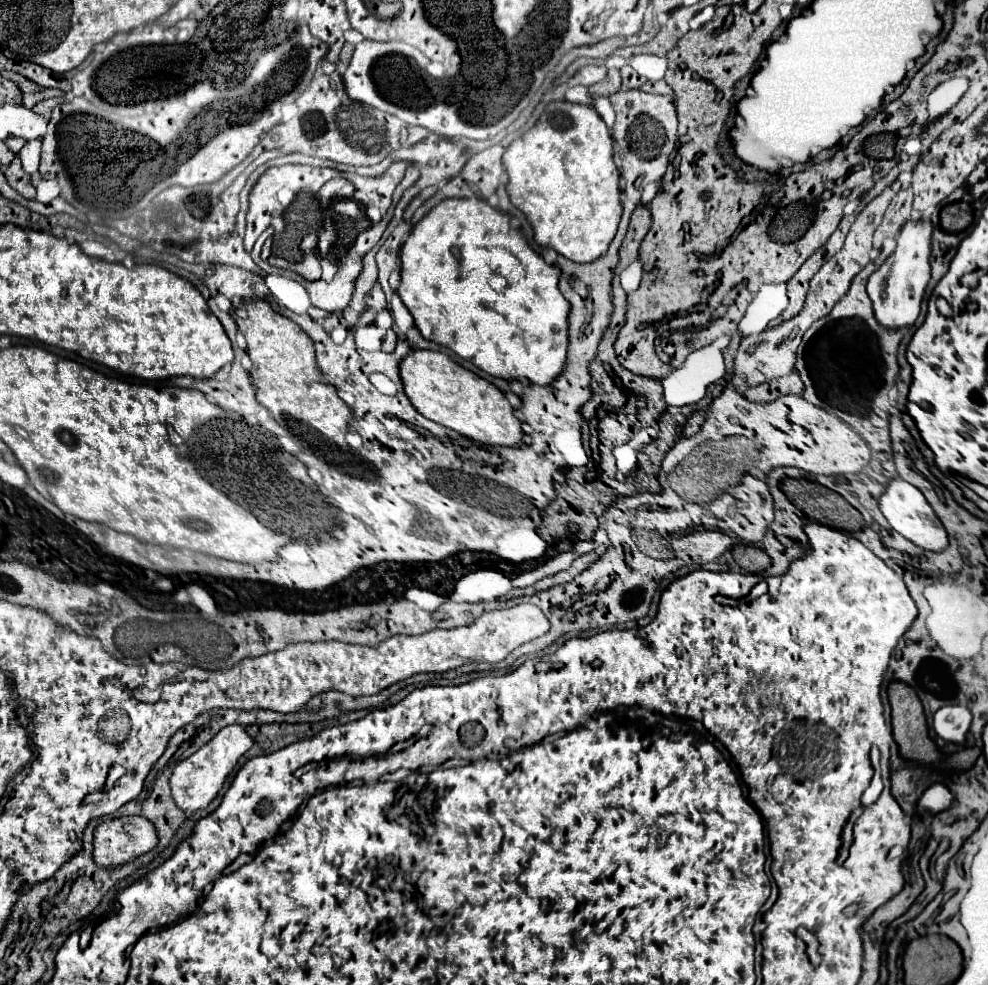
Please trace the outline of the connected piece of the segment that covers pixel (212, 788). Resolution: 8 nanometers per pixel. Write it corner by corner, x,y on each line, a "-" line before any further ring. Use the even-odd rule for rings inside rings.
229,724
225,728
221,728
201,750
197,750
193,756
181,760
171,776
171,792
173,792
173,800
175,804
185,810
185,814
191,814
199,808
205,808
215,796
217,792
223,788
225,778
233,772
233,768
237,766
239,758
253,746
251,736
245,732
243,726
239,724
-
221,742
225,742
225,748
219,748

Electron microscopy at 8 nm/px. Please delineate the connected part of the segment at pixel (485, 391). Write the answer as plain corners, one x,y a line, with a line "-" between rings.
411,350
399,364
399,376
407,398
425,418
479,444
517,446
521,442
521,422
513,416
513,408
503,392
491,382
455,364
449,356
431,350

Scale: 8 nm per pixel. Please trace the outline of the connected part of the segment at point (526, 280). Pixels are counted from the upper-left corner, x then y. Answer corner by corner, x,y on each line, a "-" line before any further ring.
445,198
443,202
433,206
413,226
413,230
411,230
407,242
403,244
399,256
401,256
401,284
397,288
397,294
401,296
403,304
411,312
411,316
415,320
415,328
423,334
423,338
451,348
457,356
473,362
477,368
485,370
491,376
503,378
503,380
519,380
523,384
547,386
557,378
559,370
563,370
563,362
565,362
565,354
567,354
567,314
569,314
571,304
563,298
563,294
557,288
561,270
555,264
547,264
537,252
533,252
529,248
527,240
517,230
513,230
509,226
509,216
507,214
489,206
481,198

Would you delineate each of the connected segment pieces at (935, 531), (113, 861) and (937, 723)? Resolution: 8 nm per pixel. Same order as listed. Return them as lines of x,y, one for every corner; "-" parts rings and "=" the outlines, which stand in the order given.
897,476
889,482
885,494
879,498
879,508
881,508
883,516
887,518
887,522
893,526
893,530
903,534
913,544
917,544
925,550
933,550
933,552
941,552
947,548
947,544
949,544
947,532
945,532
943,524
939,522
935,510
931,508
931,504
923,496
923,492
917,486
903,480
901,476
=
123,816
105,820
95,830
95,862
103,868
115,868
149,852
157,844
155,826
143,816
=
943,706
933,714
933,724
931,730
947,740
947,742
955,742
961,744
967,738
969,732
969,724
971,724
971,712
967,706

